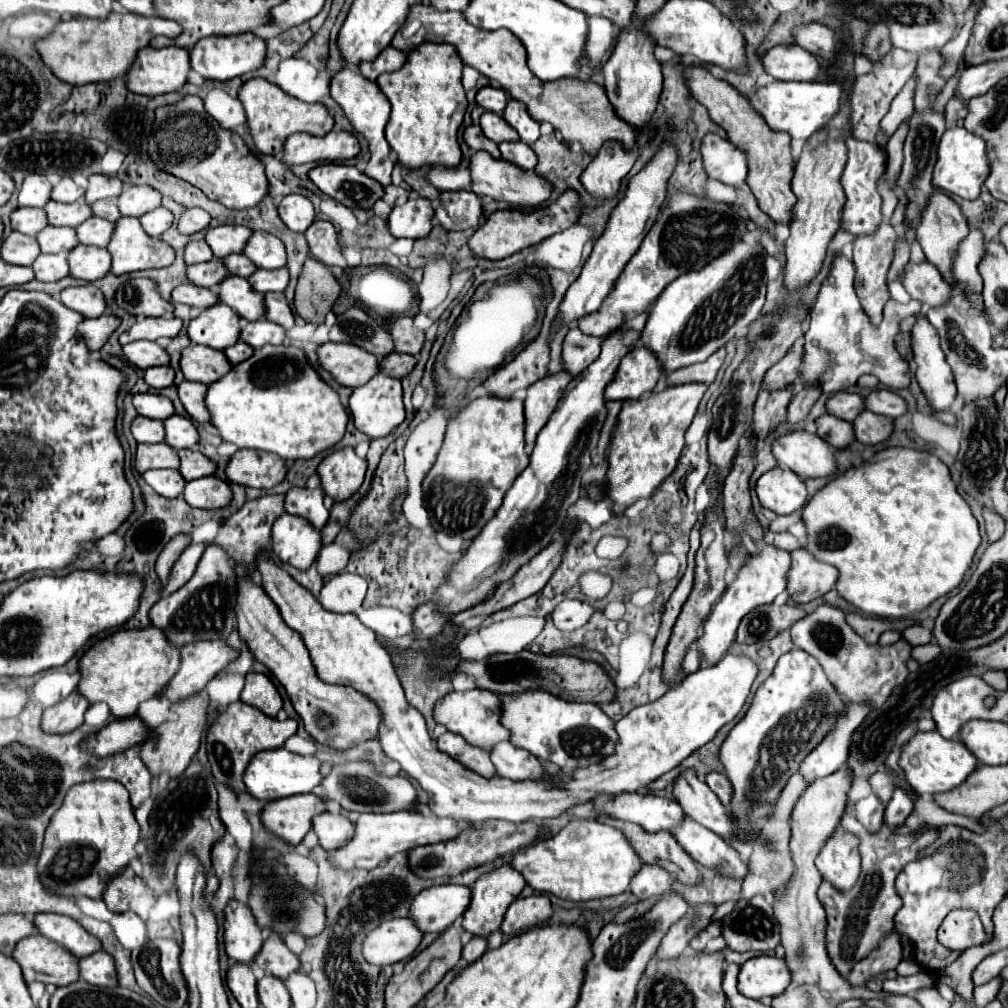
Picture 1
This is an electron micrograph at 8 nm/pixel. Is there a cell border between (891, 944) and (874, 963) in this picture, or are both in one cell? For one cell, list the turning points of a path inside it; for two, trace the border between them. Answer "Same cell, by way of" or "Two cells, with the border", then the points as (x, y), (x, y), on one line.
Same cell, by way of (883, 956)

